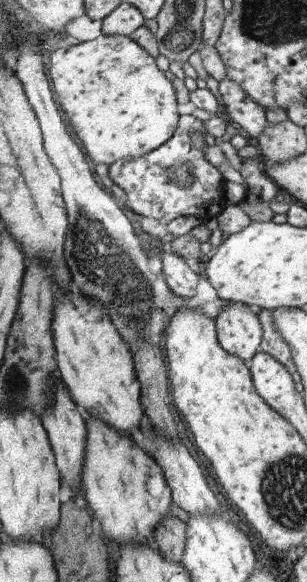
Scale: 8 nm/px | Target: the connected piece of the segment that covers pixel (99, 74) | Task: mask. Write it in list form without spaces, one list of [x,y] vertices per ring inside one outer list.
[[[100,34],[96,39],[90,40],[88,42],[82,42],[78,45],[72,45],[68,47],[58,47],[50,57],[50,79],[52,79],[52,87],[54,88],[54,95],[60,103],[60,107],[64,109],[76,137],[80,139],[86,155],[96,163],[96,165],[112,165],[114,161],[132,159],[148,155],[151,151],[158,149],[160,145],[164,145],[165,141],[168,141],[172,137],[173,133],[176,131],[180,113],[177,110],[177,97],[175,95],[175,89],[172,85],[172,81],[166,77],[163,71],[160,71],[156,65],[156,60],[146,49],[142,49],[138,43],[136,43],[130,36],[113,36]]]

